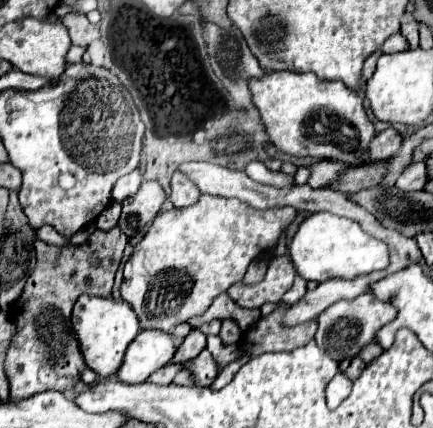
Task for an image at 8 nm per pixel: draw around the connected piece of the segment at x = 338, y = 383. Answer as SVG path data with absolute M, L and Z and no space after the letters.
M338 373L326 387L326 403L328 403L328 407L336 409L346 399L350 389L352 389L352 381L344 373Z

